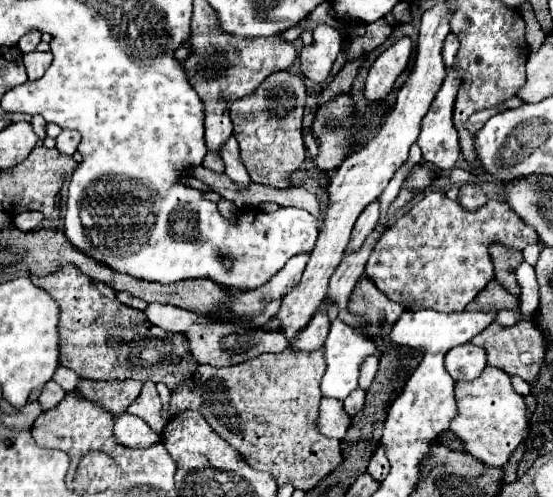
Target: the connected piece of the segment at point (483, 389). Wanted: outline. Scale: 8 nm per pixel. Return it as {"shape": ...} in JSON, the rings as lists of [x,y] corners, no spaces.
{"shape":[[[485,367],[473,381],[455,385],[457,415],[451,419],[451,433],[461,441],[463,451],[487,467],[503,467],[511,451],[525,439],[529,423],[525,417],[525,401],[511,387],[509,375],[497,367]]]}

